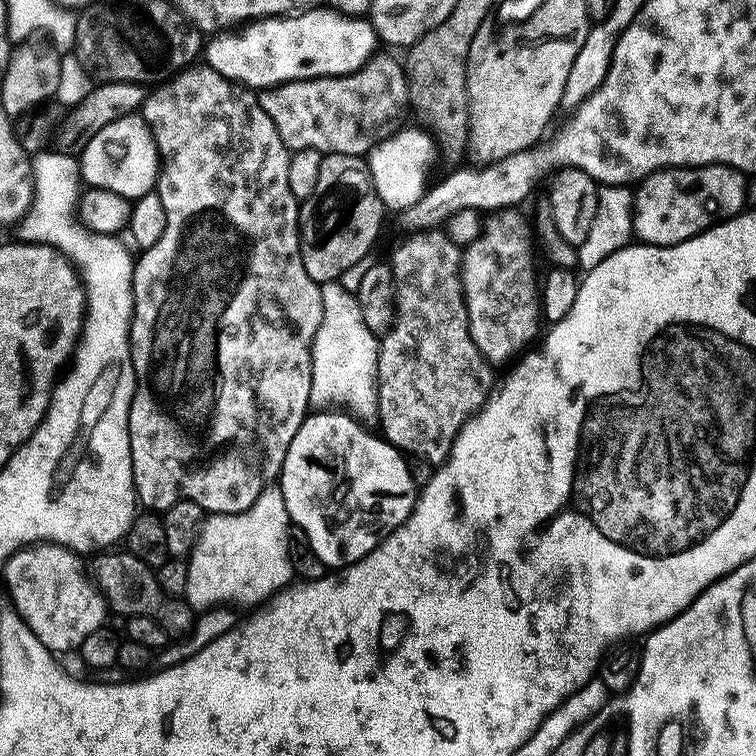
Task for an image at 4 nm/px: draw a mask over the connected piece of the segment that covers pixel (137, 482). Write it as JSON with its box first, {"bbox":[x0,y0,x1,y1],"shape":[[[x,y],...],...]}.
{"bbox":[128,66,324,514],"shape":[[[207,66],[189,67],[163,84],[166,85],[145,99],[142,115],[152,132],[160,157],[154,191],[162,198],[162,206],[166,206],[166,230],[162,230],[162,238],[158,238],[158,242],[180,247],[172,267],[170,295],[172,300],[180,300],[180,304],[185,304],[188,316],[180,316],[180,320],[168,320],[168,324],[164,324],[164,328],[168,328],[168,336],[164,336],[164,340],[152,340],[152,308],[140,308],[140,312],[132,312],[132,332],[128,335],[136,375],[136,389],[128,415],[132,481],[139,507],[156,514],[164,513],[180,500],[194,502],[208,514],[234,514],[254,506],[265,488],[279,477],[286,450],[290,450],[294,434],[298,434],[305,416],[309,415],[314,367],[312,343],[315,340],[317,343],[322,332],[324,293],[321,285],[316,284],[310,274],[306,274],[306,266],[302,266],[300,204],[294,194],[290,194],[290,181],[286,175],[290,149],[282,142],[282,138],[278,138],[278,130],[274,122],[270,122],[270,114],[262,110],[259,95]]]}

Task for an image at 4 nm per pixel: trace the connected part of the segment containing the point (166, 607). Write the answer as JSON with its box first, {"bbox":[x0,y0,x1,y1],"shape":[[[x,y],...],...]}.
{"bbox":[94,550,194,634],"shape":[[[108,550],[97,555],[96,576],[94,583],[104,598],[105,605],[112,608],[120,616],[153,616],[166,631],[171,634],[183,634],[190,630],[194,619],[194,610],[189,606],[187,599],[167,596],[160,583],[156,580],[156,573],[131,554],[115,556],[115,551]]]}

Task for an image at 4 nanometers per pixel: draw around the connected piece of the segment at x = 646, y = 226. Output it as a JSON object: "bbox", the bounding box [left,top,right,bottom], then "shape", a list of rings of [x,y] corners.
{"bbox":[632,164,745,248],"shape":[[[724,164],[701,168],[666,168],[639,181],[632,198],[632,230],[637,241],[669,248],[696,236],[721,220],[745,211],[745,173]]]}

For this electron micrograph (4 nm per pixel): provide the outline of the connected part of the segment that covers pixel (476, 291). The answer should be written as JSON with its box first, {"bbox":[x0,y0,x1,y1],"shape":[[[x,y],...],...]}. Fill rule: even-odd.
{"bbox":[462,210,542,366],"shape":[[[501,210],[489,215],[479,238],[462,252],[464,300],[470,336],[493,366],[507,365],[513,358],[519,357],[529,347],[527,344],[535,338],[536,330],[542,324],[542,310],[534,286],[536,272],[530,246],[532,232],[529,221],[527,224],[518,213],[516,210]]]}

